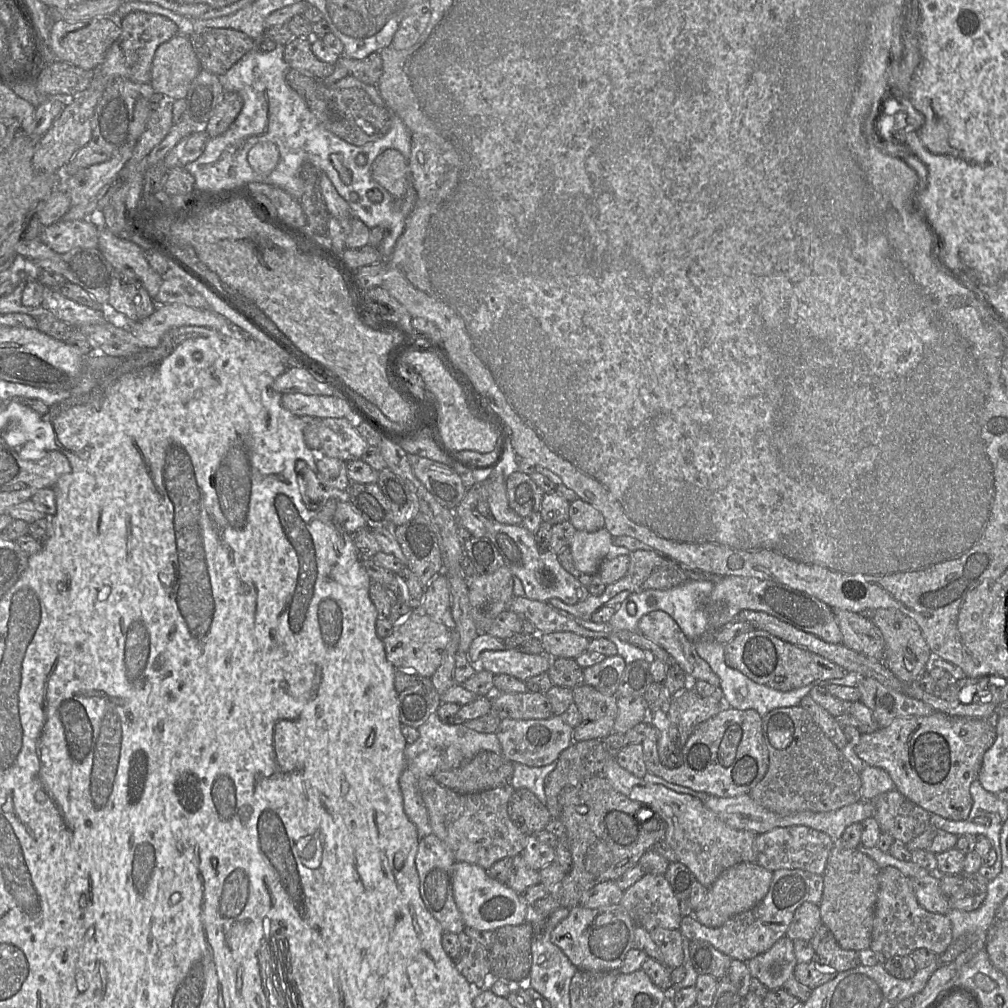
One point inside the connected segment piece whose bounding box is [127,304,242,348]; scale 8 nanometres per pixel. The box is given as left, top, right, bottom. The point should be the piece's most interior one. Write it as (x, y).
(150, 331)

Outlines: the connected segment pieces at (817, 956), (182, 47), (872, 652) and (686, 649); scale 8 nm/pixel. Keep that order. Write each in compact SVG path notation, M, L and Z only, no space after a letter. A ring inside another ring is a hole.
M821 924L810 940L814 949L814 961L828 966L834 971L843 972L860 965L859 953L841 948L830 929Z
M178 34L156 50L151 69L152 88L175 100L185 98L201 69L189 36Z
M834 609L842 632L842 644L873 660L883 662L885 641L880 629L865 615Z
M654 610L641 617L640 632L665 649L690 681L702 680L719 687L719 677L697 653L695 643L682 632L676 621L666 612Z

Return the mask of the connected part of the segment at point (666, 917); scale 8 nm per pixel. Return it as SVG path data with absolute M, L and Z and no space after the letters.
M644 874L624 891L619 904L637 926L647 931L655 928L680 929L683 918L680 900L664 875Z

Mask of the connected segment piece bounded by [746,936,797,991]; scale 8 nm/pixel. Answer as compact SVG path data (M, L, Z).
M784 936L768 951L760 954L747 963L750 974L757 978L770 991L780 989L794 976L797 960L794 953L794 942Z

